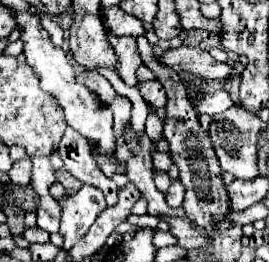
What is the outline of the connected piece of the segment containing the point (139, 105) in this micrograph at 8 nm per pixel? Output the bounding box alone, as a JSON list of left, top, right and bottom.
[98,68,148,135]

